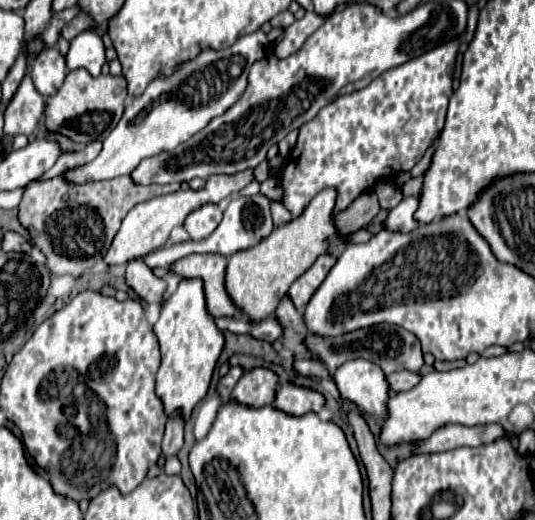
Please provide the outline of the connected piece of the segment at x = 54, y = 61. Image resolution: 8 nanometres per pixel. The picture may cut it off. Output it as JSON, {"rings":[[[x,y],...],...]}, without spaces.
{"rings":[[[56,45],[44,49],[38,55],[30,77],[40,95],[52,97],[54,93],[58,93],[58,89],[62,87],[62,81],[66,79],[66,63],[64,63],[64,55],[58,51]]]}

